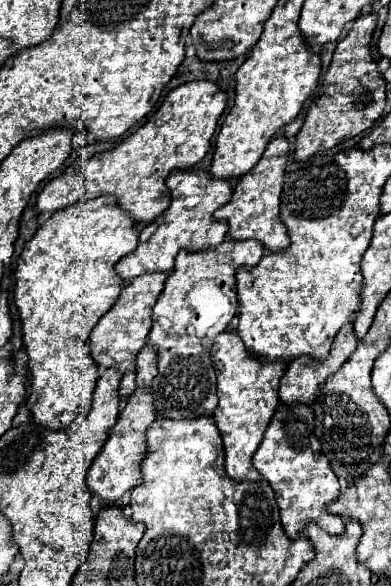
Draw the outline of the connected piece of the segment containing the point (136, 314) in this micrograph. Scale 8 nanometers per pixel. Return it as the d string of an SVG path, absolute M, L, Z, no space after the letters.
M155 272L155 274L143 274L135 280L129 280L123 286L117 302L97 322L97 326L91 332L89 348L91 348L91 356L93 356L99 372L103 372L107 368L117 368L123 374L123 378L119 382L119 396L131 396L135 392L135 358L137 358L139 350L147 344L147 334L151 330L151 312L157 302L157 296L163 290L165 278L167 278L167 274Z

